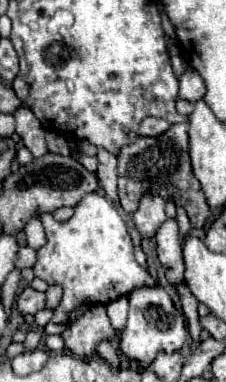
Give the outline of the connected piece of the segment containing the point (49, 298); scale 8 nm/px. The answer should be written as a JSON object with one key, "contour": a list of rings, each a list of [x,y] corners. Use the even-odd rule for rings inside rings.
{"contour":[[[48,286],[48,290],[46,290],[46,308],[54,310],[58,306],[60,298],[62,298],[62,288],[60,286]]]}

